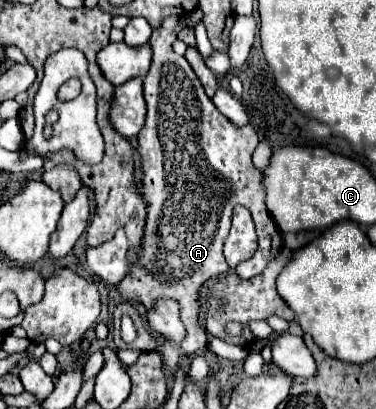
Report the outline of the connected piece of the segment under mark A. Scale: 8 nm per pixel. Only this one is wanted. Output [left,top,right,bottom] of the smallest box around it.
[117,17,283,373]

